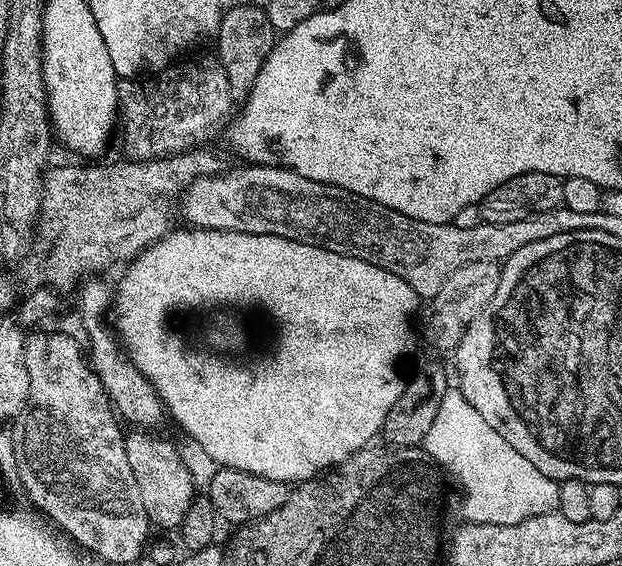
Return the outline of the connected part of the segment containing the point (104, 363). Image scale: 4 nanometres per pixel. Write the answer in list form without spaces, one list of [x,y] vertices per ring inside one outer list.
[[[90,278],[77,289],[78,316],[82,319],[82,328],[86,331],[84,348],[88,353],[90,369],[100,378],[100,386],[108,394],[110,404],[115,413],[123,421],[128,420],[130,425],[138,430],[154,430],[157,424],[164,420],[162,399],[156,394],[150,380],[136,370],[136,366],[130,361],[130,353],[122,346],[118,333],[114,331],[108,317],[112,312],[112,288],[102,281],[102,278]]]

